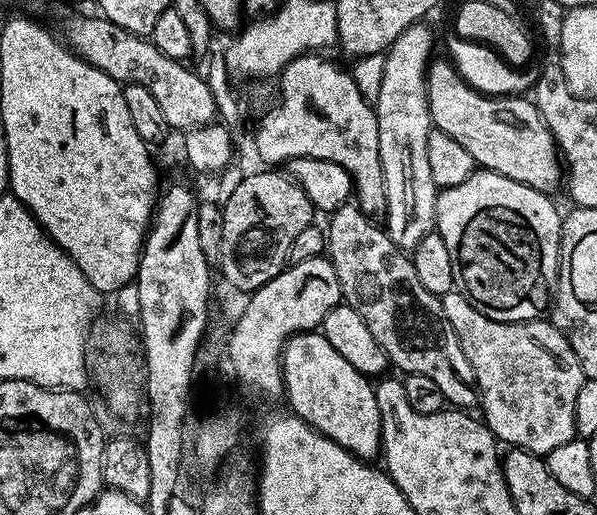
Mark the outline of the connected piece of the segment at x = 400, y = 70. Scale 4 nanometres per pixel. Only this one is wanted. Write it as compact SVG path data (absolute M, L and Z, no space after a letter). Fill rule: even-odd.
M425 22L412 24L384 53L384 81L380 81L380 93L373 100L374 116L378 119L380 133L380 165L384 169L384 189L386 190L386 214L384 230L386 236L407 253L413 252L422 238L435 230L436 201L439 188L432 181L432 168L428 166L428 133L432 129L430 106L426 96L426 72L432 62L434 35L426 28Z

